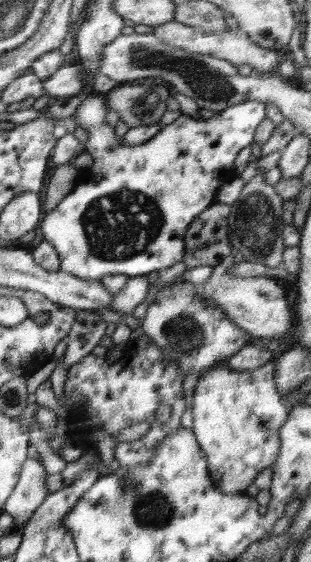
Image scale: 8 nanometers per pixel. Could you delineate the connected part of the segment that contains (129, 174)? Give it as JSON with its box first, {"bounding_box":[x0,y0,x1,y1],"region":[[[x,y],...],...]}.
{"bounding_box":[41,92,266,281],"region":[[[85,92],[85,98],[81,102],[77,111],[73,113],[72,117],[78,123],[78,132],[86,131],[88,135],[86,139],[86,152],[93,156],[92,167],[82,174],[81,179],[78,180],[74,188],[59,202],[55,209],[49,211],[45,215],[45,219],[41,219],[41,231],[45,236],[44,241],[51,243],[53,248],[57,251],[58,257],[61,260],[60,271],[63,273],[71,273],[75,277],[81,277],[85,281],[101,281],[103,277],[111,277],[113,275],[125,275],[127,277],[137,277],[150,275],[152,272],[165,270],[171,268],[175,264],[179,264],[184,260],[184,236],[187,234],[189,225],[195,220],[199,213],[203,213],[205,209],[217,203],[217,195],[220,187],[225,185],[227,181],[222,173],[232,168],[233,161],[237,154],[247,145],[254,141],[254,134],[257,126],[266,116],[266,103],[257,100],[243,101],[237,105],[231,105],[227,109],[223,109],[214,117],[208,120],[202,118],[194,119],[190,115],[181,114],[174,122],[163,126],[157,135],[154,135],[149,141],[145,141],[141,145],[127,145],[121,143],[121,138],[115,135],[114,127],[107,125],[105,115],[107,115],[107,107],[105,107],[105,95],[99,97],[99,94],[91,94]]]}

